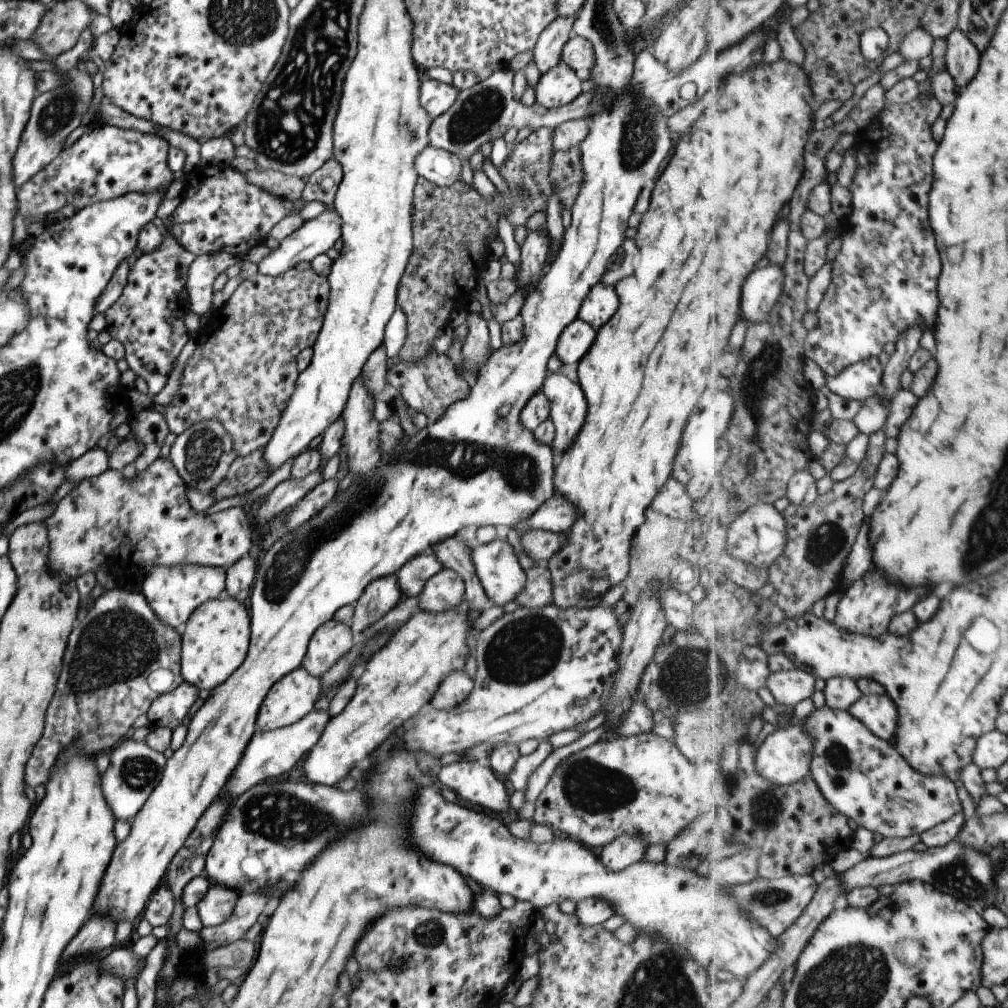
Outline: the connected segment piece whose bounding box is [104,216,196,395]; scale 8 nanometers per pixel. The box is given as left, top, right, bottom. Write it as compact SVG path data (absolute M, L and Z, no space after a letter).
M172 216L163 219L162 244L139 258L133 258L126 286L118 300L105 312L105 331L112 340L122 343L129 369L142 378L148 392L156 395L164 388L168 375L175 365L184 344L191 335L184 323L184 316L190 310L189 294L186 288L188 269L195 255L178 244L172 236Z

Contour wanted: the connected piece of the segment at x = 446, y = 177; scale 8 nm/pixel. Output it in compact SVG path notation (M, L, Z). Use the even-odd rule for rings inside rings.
M430 144L416 156L414 166L419 176L441 187L456 184L462 176L460 158Z

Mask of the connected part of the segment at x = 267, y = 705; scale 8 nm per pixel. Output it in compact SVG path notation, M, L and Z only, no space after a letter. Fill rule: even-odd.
M304 667L297 668L283 676L266 695L266 698L260 705L260 710L256 721L256 730L260 732L270 732L274 729L284 728L296 724L302 720L308 712L312 712L317 700L322 692L321 679L312 676L306 672Z

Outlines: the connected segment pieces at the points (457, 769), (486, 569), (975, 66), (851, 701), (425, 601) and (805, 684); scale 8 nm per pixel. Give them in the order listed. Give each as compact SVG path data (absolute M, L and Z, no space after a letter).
M466 760L440 768L440 782L458 794L462 800L477 804L490 812L513 816L506 786L494 775L485 761Z
M496 540L476 546L470 556L484 592L494 604L505 606L518 598L526 584L526 570L508 541Z
M960 27L949 36L949 40L948 69L960 89L963 90L968 86L970 78L974 78L978 74L980 62L982 62L982 52Z
M836 677L826 681L827 704L836 710L851 711L856 702L864 698L864 692L857 680L850 677Z
M443 568L426 582L418 597L418 607L426 612L448 612L464 600L465 584L452 569Z
M802 668L776 671L772 673L768 687L782 704L795 707L814 696L816 679L817 675Z

